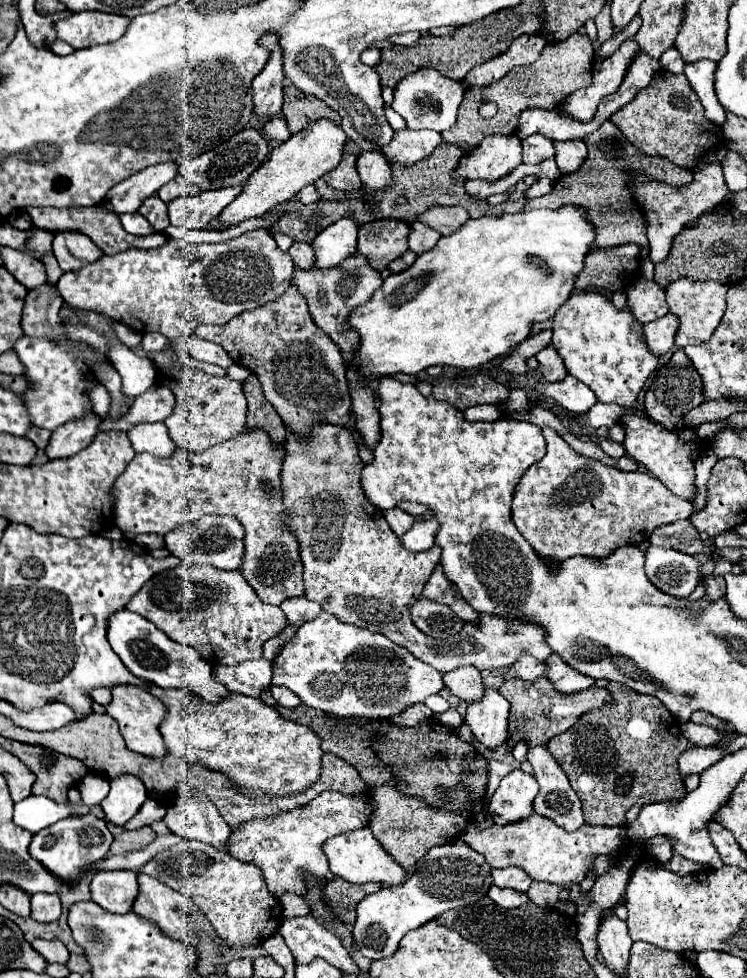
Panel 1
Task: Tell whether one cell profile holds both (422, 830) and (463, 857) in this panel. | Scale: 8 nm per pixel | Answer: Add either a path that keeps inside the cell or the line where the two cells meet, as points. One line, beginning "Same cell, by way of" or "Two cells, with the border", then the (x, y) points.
Two cells, with the border (408, 875), (412, 875), (415, 872), (417, 861), (421, 857), (424, 857), (433, 847), (438, 847), (439, 845), (446, 845), (447, 843), (456, 840)

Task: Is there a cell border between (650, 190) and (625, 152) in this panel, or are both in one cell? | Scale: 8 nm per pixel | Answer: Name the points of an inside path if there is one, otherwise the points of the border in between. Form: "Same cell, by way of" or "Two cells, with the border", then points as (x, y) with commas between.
Two cells, with the border (648, 246), (647, 229), (649, 224), (632, 188), (634, 175), (647, 176), (649, 179), (679, 188), (693, 183), (694, 170)

